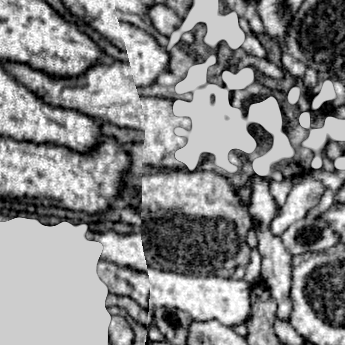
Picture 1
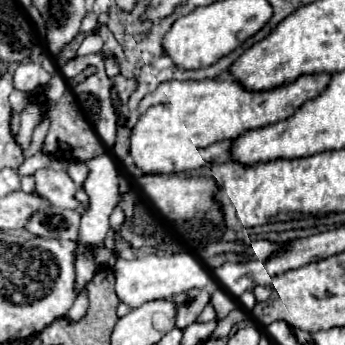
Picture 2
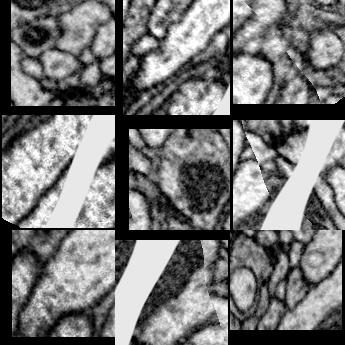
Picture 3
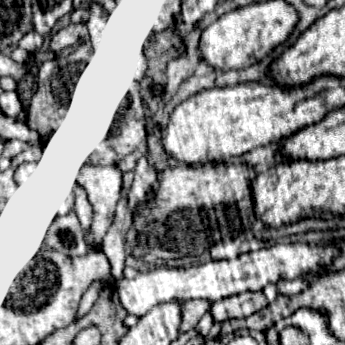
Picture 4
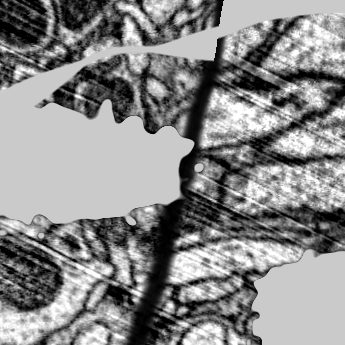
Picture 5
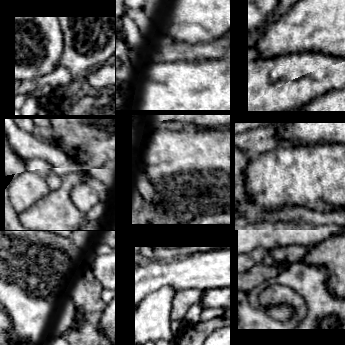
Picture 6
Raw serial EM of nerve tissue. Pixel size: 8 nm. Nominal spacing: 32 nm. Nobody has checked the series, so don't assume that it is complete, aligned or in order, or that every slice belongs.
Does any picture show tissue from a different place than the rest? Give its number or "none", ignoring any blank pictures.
none

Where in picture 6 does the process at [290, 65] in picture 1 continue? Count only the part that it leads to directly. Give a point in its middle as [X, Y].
[60, 78]

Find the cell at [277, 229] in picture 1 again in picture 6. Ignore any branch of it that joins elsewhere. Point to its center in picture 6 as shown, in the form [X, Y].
[85, 197]

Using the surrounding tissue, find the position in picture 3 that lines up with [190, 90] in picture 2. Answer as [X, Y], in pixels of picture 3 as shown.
[113, 275]

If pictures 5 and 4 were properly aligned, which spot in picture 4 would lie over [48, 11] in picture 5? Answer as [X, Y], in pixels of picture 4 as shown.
[21, 0]

